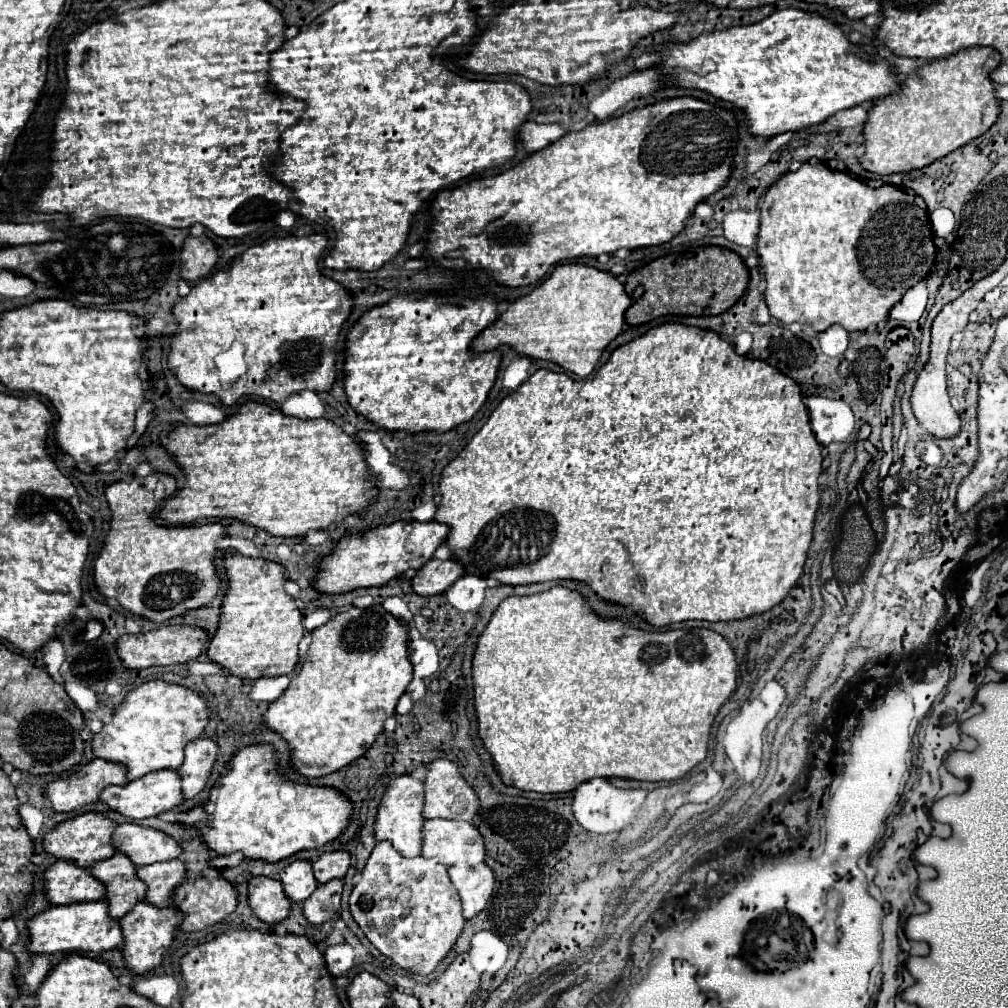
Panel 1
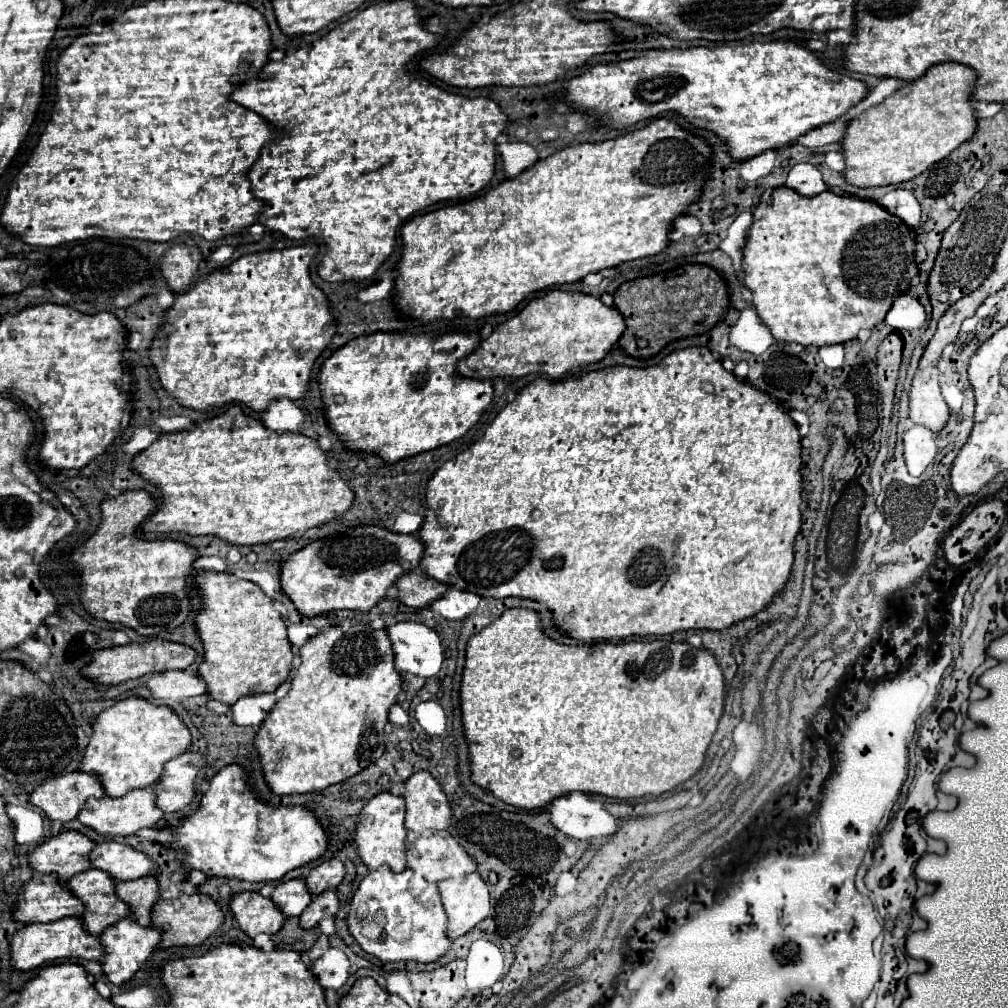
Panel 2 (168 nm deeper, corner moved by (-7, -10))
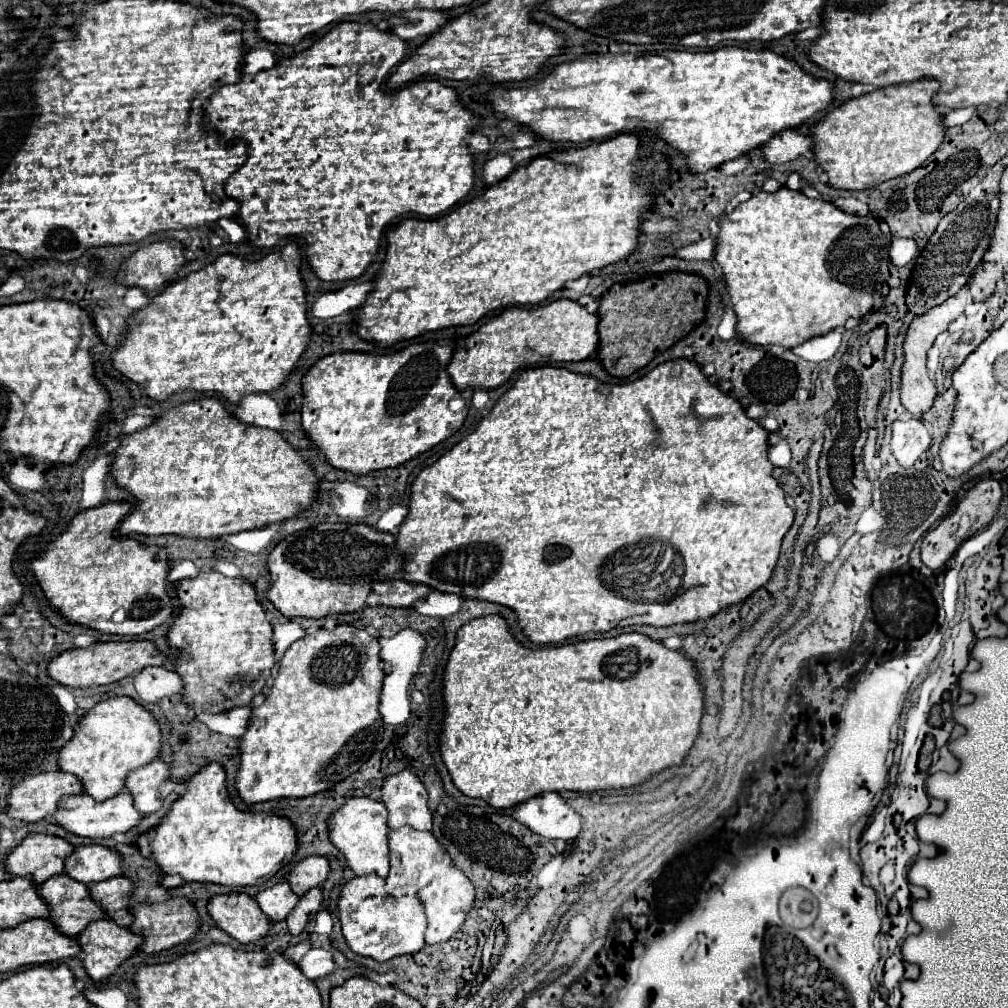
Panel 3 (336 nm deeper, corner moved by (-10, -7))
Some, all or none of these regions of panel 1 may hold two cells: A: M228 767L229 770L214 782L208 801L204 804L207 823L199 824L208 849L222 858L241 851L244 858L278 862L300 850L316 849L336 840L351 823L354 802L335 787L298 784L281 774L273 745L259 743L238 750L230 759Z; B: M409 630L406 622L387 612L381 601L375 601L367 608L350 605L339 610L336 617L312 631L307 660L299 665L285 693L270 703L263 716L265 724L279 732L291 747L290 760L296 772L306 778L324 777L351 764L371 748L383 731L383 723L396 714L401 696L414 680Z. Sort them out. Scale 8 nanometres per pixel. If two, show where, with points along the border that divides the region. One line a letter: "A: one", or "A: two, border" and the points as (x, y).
A: one
B: one

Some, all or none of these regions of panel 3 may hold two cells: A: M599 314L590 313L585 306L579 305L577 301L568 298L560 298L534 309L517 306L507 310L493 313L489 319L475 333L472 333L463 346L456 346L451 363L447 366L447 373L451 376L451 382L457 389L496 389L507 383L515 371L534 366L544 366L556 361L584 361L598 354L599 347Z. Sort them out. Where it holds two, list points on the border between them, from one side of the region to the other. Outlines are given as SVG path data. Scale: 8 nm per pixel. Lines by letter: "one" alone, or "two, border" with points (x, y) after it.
A: one

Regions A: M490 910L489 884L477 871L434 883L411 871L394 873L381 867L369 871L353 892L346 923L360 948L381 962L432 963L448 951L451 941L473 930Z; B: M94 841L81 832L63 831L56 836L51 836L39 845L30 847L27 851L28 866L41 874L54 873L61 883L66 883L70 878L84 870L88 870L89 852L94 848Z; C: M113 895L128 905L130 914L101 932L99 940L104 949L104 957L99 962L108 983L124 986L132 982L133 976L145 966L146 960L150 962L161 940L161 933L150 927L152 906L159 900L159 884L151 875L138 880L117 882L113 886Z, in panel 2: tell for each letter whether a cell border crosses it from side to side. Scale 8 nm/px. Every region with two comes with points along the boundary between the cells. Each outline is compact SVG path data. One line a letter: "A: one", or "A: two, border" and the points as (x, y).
A: two, border (437, 883), (436, 891), (439, 894), (447, 920), (446, 935), (451, 940)
B: one
C: two, border (130, 914), (140, 926), (149, 926)

